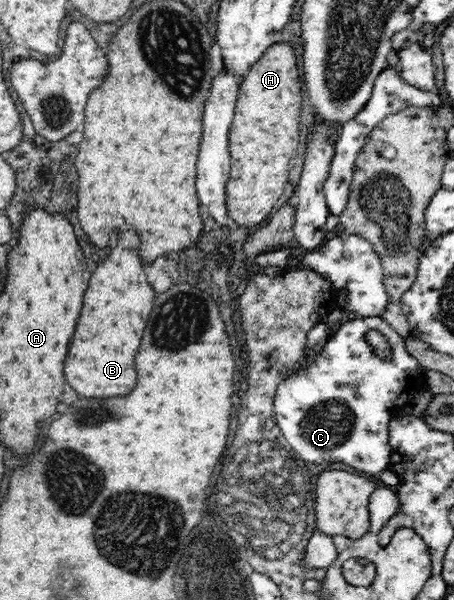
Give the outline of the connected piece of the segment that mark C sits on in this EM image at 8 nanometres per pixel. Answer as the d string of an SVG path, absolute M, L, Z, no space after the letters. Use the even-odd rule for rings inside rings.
M380 316L354 317L339 326L324 347L324 354L301 366L278 385L274 397L274 417L289 447L311 465L323 465L325 461L339 461L339 465L355 466L355 473L372 478L389 469L391 444L389 425L392 417L405 409L414 395L427 390L424 384L425 369L407 349L406 338L398 334ZM367 331L379 331L391 346L389 361L373 352L365 338Z

